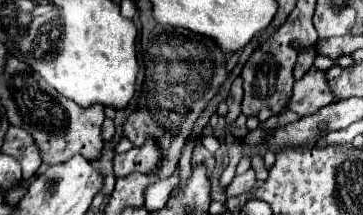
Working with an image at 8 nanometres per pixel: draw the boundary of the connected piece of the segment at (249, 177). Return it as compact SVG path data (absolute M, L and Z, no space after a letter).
M247 170L245 174L241 176L235 176L233 182L225 188L225 196L231 198L231 196L241 196L241 194L249 194L253 190L253 184L255 184L255 172L253 170Z

